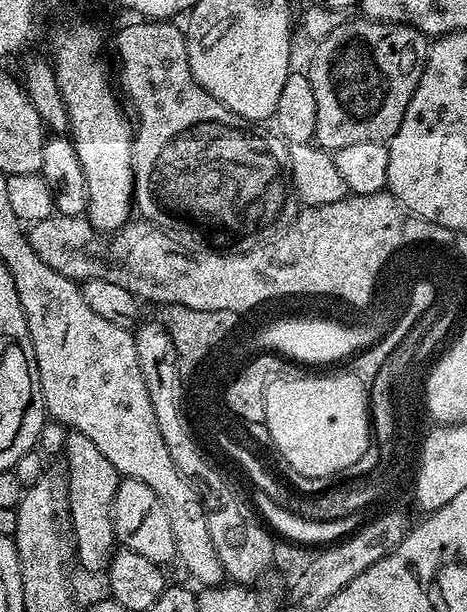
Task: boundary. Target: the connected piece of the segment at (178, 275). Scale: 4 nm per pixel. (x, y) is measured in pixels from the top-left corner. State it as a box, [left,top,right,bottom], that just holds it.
[27,191,451,315]

